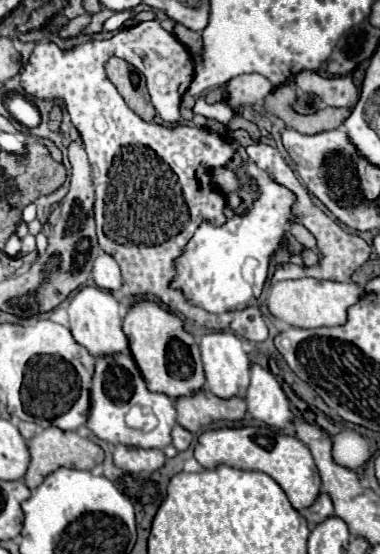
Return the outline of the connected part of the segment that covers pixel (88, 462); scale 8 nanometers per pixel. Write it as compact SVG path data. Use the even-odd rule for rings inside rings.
M48 427L48 429L40 431L38 435L34 435L28 441L28 449L30 449L32 461L30 461L28 473L24 477L26 479L24 483L30 489L36 489L44 481L44 477L48 477L50 473L54 473L58 467L70 467L70 469L86 469L86 471L90 471L92 467L96 467L98 463L104 461L104 451L94 441L84 439L84 437L80 437L74 431L62 431L58 427Z

